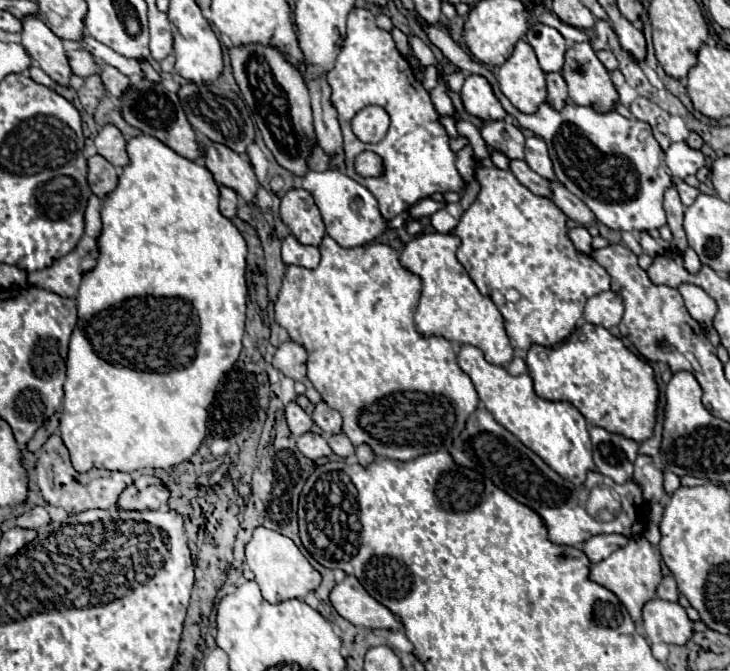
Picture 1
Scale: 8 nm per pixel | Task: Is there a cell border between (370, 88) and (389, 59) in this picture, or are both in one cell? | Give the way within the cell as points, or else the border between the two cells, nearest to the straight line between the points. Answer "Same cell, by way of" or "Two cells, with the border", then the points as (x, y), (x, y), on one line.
Same cell, by way of (372, 87)

